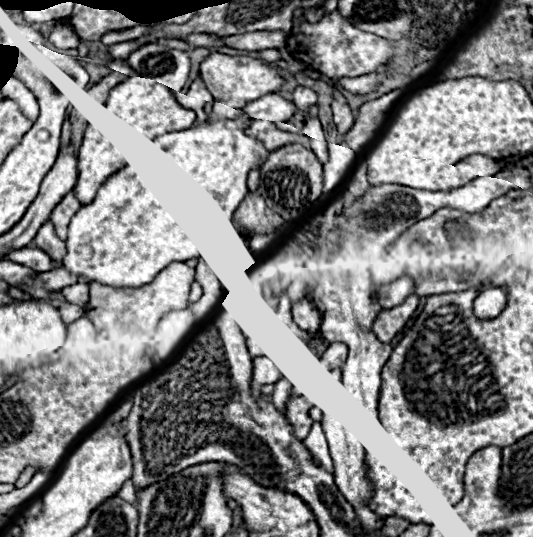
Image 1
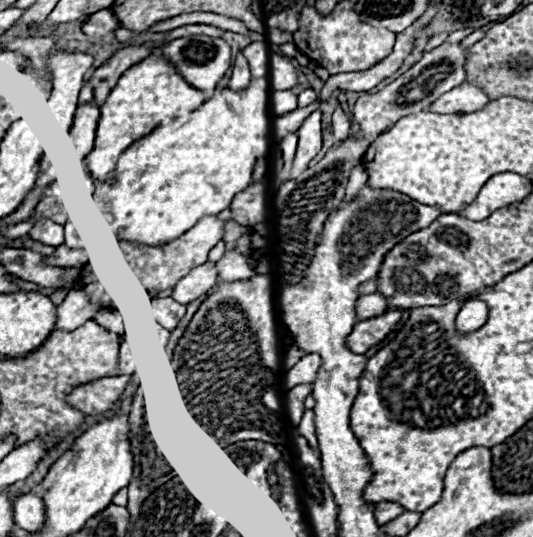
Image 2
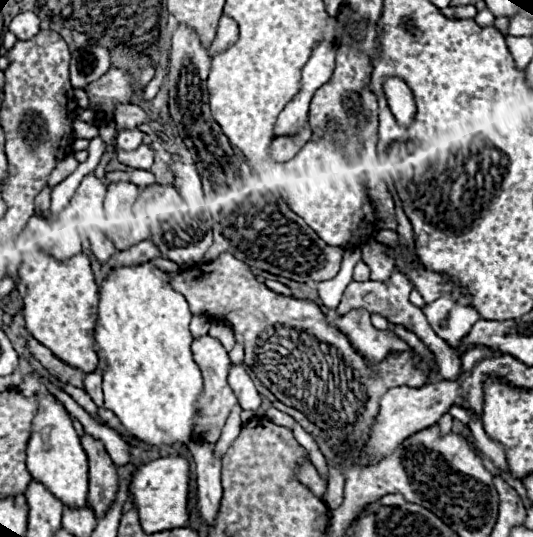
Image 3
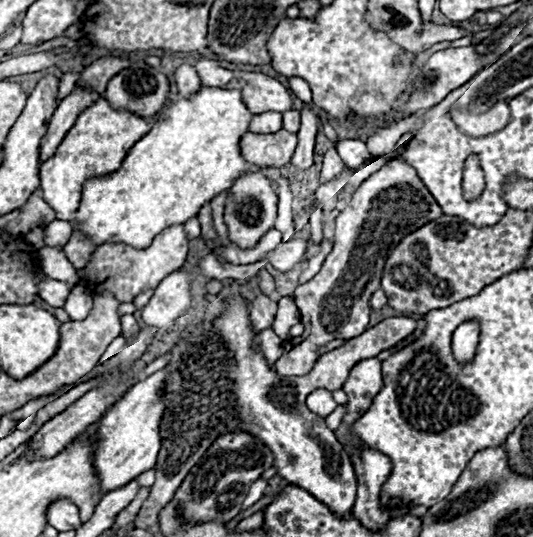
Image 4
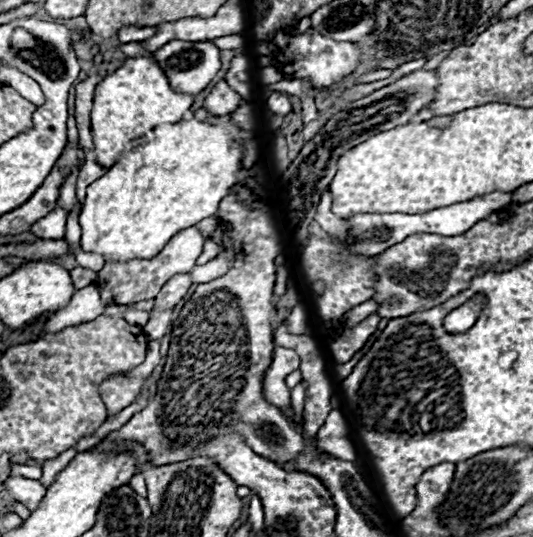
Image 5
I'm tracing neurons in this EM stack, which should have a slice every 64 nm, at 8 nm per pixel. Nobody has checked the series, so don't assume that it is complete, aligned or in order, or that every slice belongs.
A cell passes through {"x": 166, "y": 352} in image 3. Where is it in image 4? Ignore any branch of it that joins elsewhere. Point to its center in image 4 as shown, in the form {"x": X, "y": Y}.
{"x": 191, "y": 155}

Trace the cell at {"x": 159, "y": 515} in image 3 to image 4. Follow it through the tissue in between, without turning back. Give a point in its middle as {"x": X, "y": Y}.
{"x": 21, "y": 337}

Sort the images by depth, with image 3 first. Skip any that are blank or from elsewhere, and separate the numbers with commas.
3, 5, 1, 2, 4

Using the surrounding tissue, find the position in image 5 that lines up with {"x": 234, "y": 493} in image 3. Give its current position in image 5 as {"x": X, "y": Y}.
{"x": 63, "y": 348}

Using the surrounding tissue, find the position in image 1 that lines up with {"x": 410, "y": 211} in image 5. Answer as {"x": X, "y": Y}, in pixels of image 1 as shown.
{"x": 432, "y": 186}

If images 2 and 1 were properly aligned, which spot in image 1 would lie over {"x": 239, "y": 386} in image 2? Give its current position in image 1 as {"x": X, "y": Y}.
{"x": 206, "y": 400}

